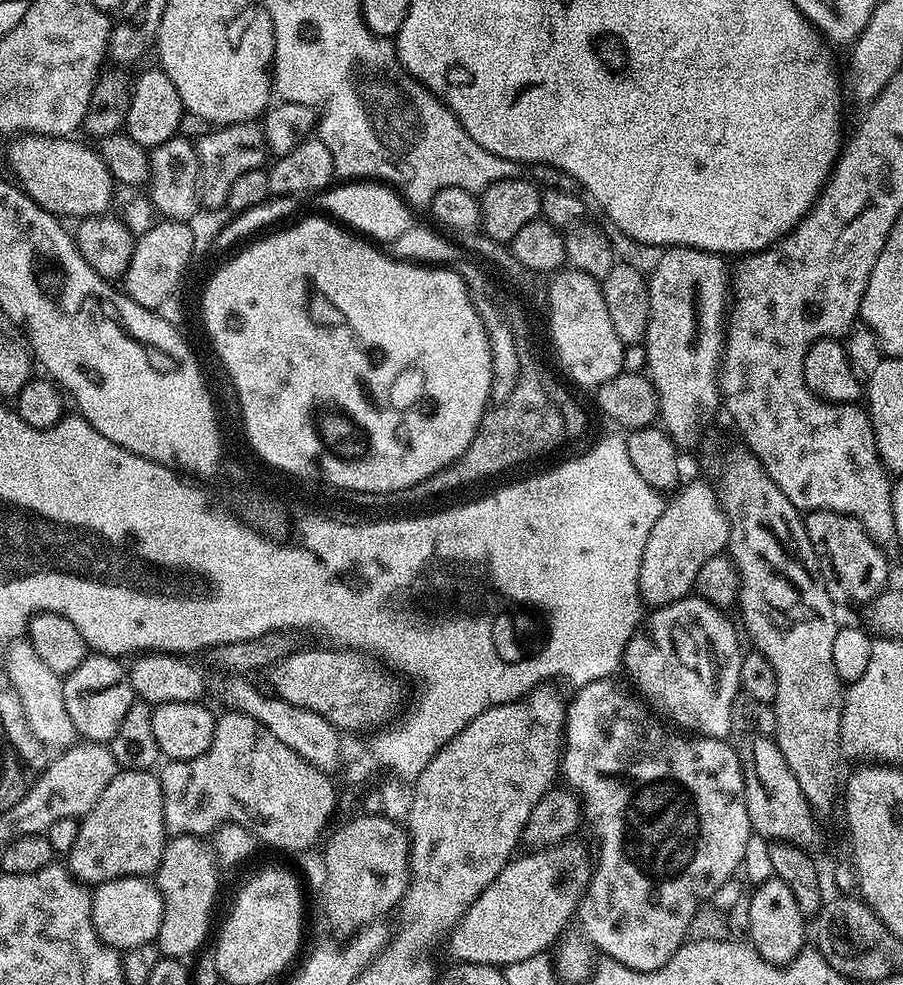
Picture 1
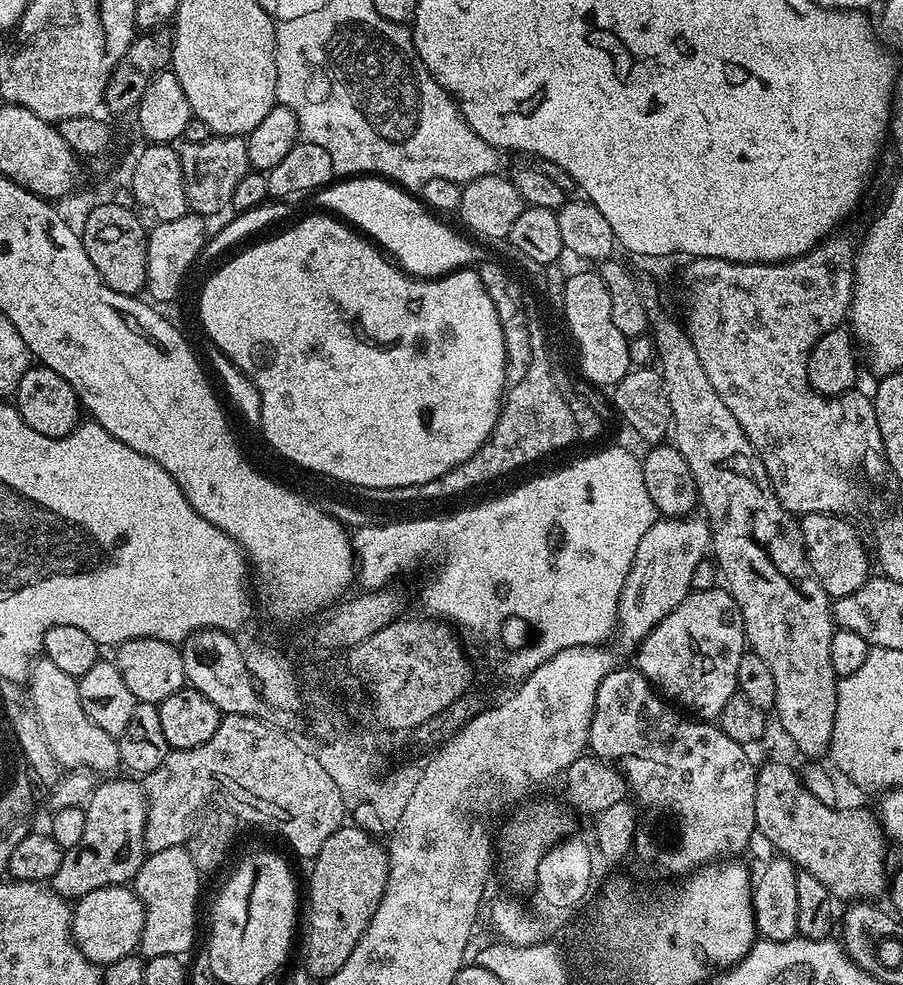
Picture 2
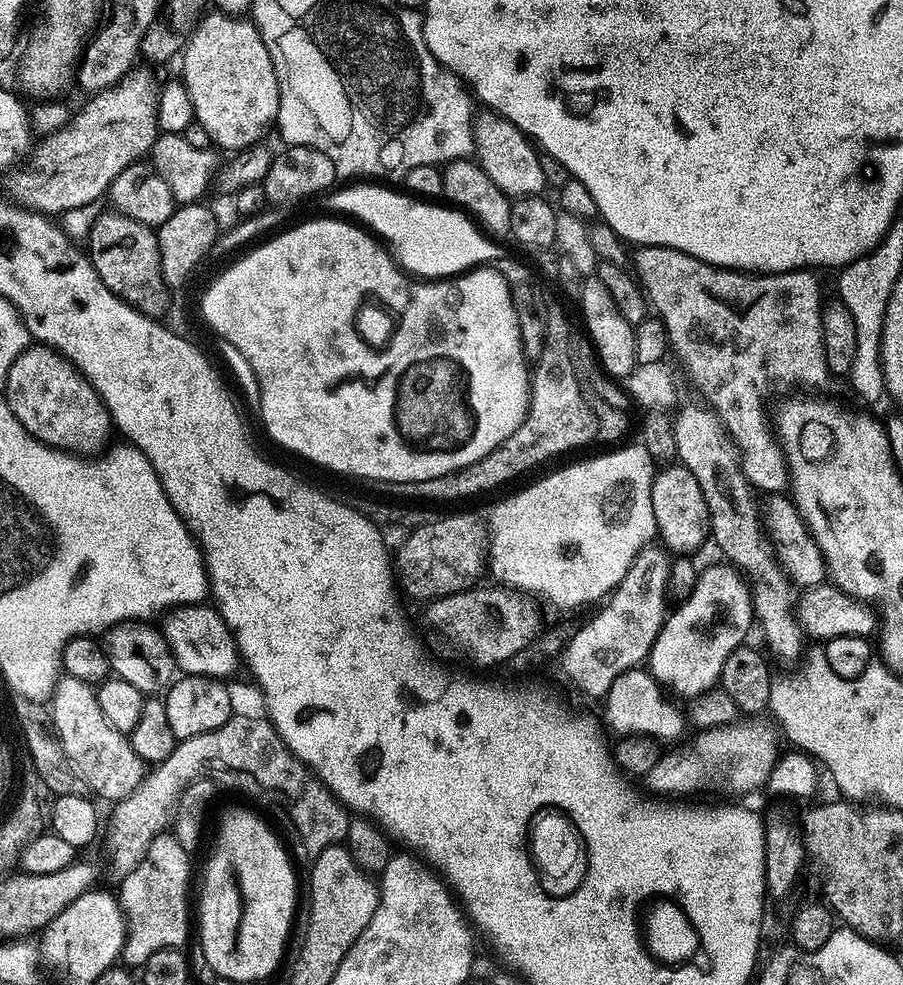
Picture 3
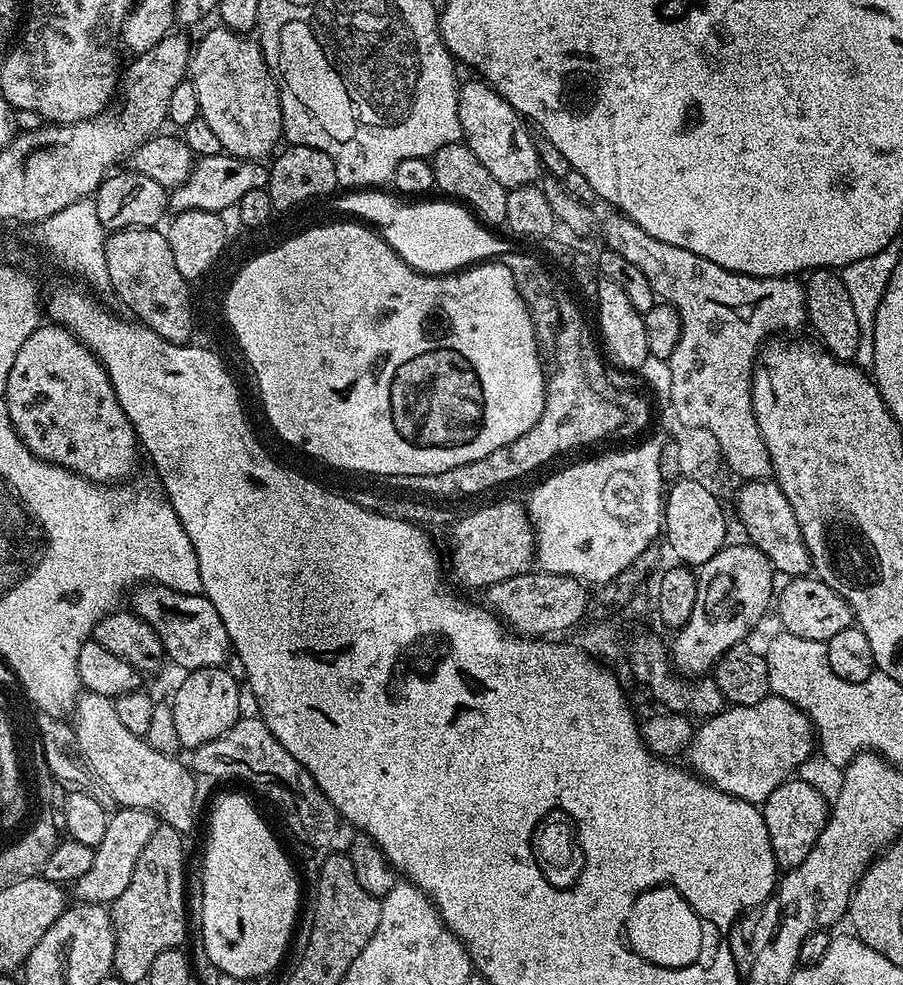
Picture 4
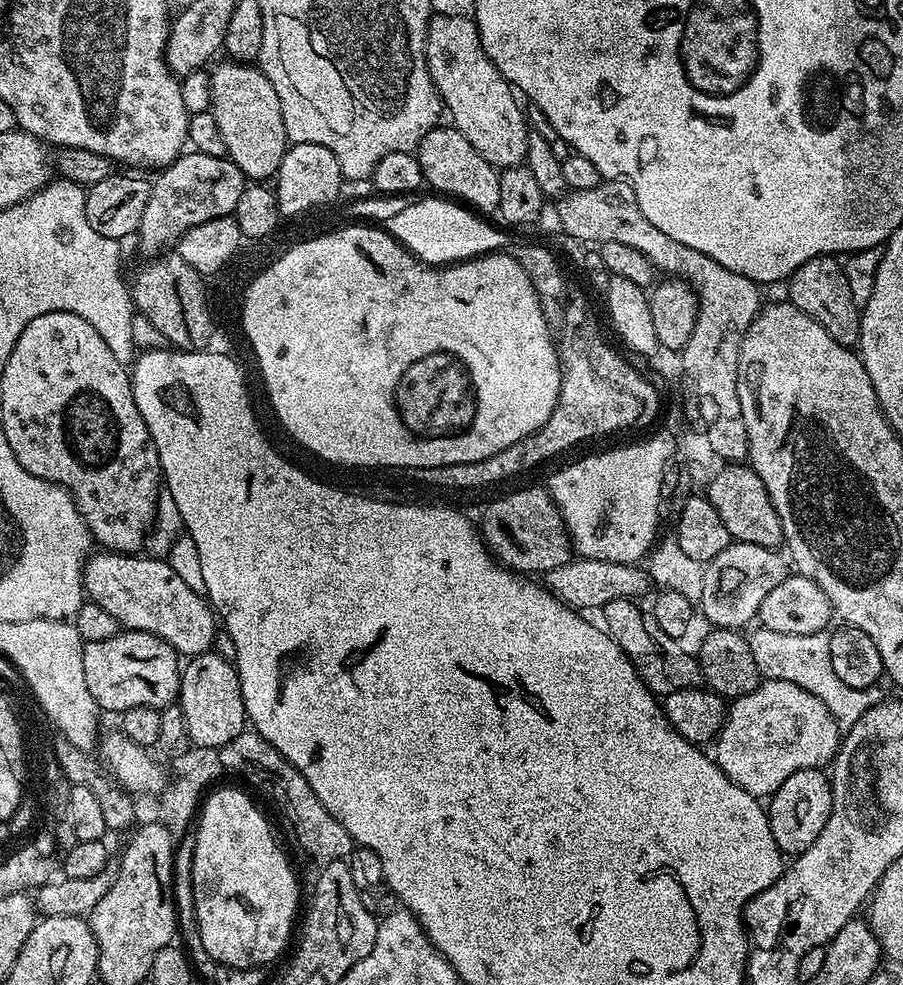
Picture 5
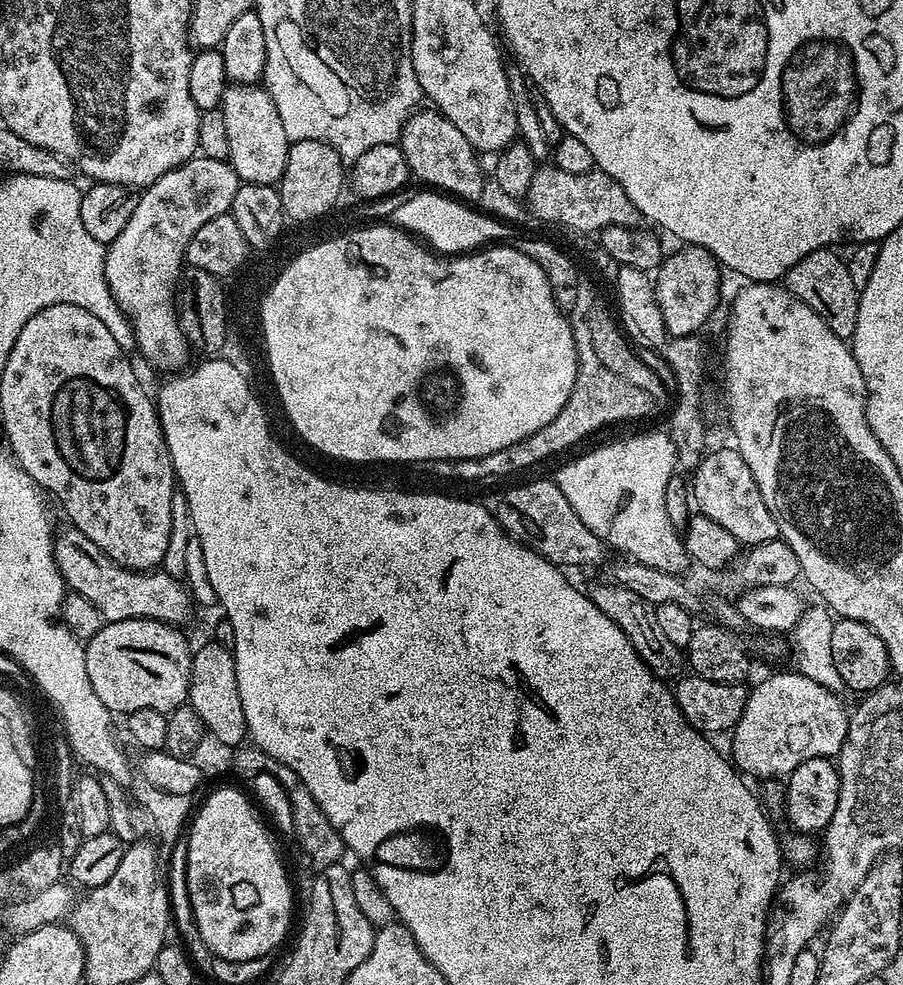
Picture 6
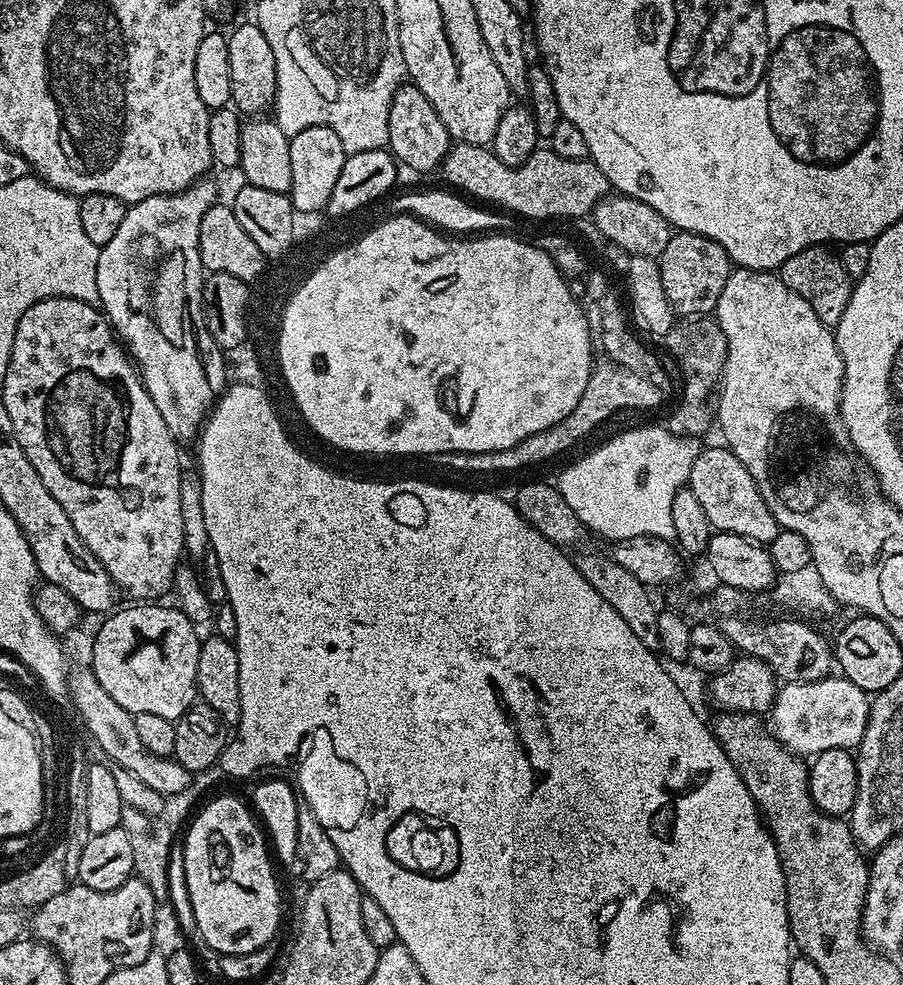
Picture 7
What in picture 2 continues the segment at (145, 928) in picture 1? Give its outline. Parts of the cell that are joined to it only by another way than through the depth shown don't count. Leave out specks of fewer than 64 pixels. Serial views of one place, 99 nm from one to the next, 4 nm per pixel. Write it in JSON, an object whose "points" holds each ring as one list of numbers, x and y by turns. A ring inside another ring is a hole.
{"points":[[111,884,75,901,72,911,72,939,90,963,103,966,133,955,140,947,144,907,131,887]]}

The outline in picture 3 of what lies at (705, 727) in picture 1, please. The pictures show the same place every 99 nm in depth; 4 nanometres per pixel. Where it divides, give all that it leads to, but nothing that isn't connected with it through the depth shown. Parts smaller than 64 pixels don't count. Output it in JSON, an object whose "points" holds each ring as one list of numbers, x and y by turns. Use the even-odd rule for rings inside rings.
{"points":[[727,563,712,564,701,571,696,578,696,584,687,597,679,601,680,609,669,611,662,630,652,647,652,653,646,664,654,679,669,693,677,692,680,696,695,698,710,692,717,687,722,674,722,666,726,666,726,658,735,648,741,647,748,636,748,631,754,628,754,613,752,610,752,594,745,577,735,567]]}

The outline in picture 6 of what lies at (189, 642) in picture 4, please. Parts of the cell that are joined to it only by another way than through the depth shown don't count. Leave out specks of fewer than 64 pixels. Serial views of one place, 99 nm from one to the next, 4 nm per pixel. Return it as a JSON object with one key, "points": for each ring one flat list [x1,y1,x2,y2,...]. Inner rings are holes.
{"points":[[64,526,61,532,59,529,55,533,52,553,65,585,71,591,82,594,86,602,98,606,105,621,160,620,163,624,184,626,192,616,194,601,189,589,181,581,180,585,164,570,135,572,132,568,116,564,105,552,98,550,98,546,94,546,86,534,74,527]]}

